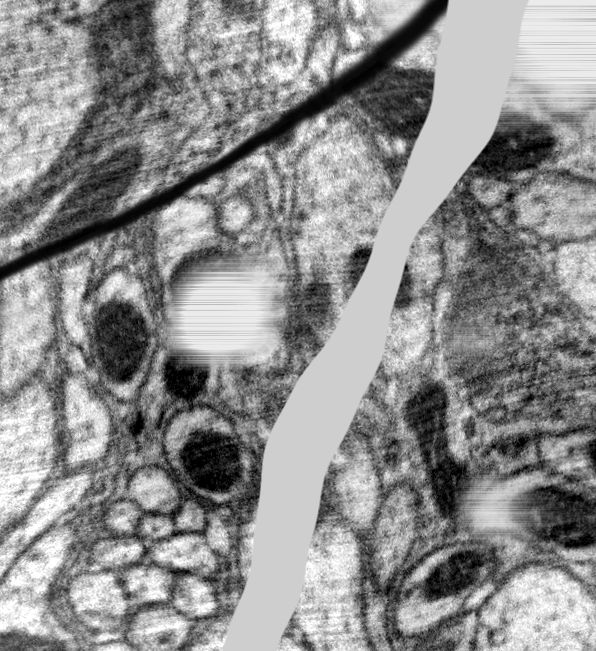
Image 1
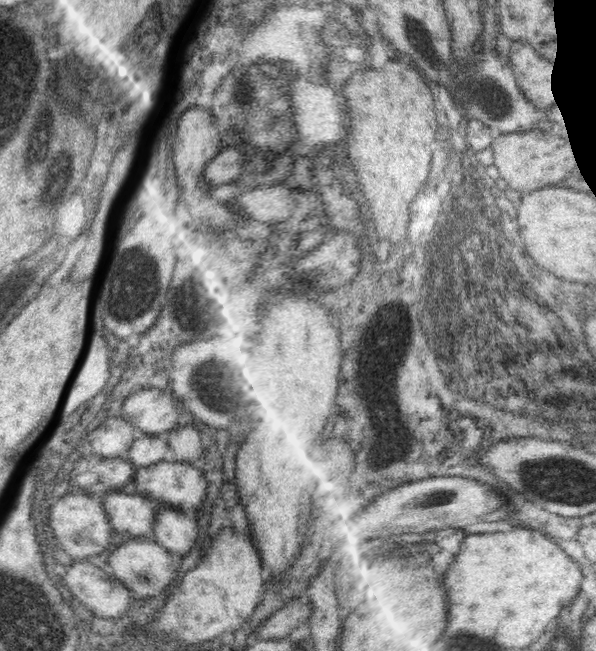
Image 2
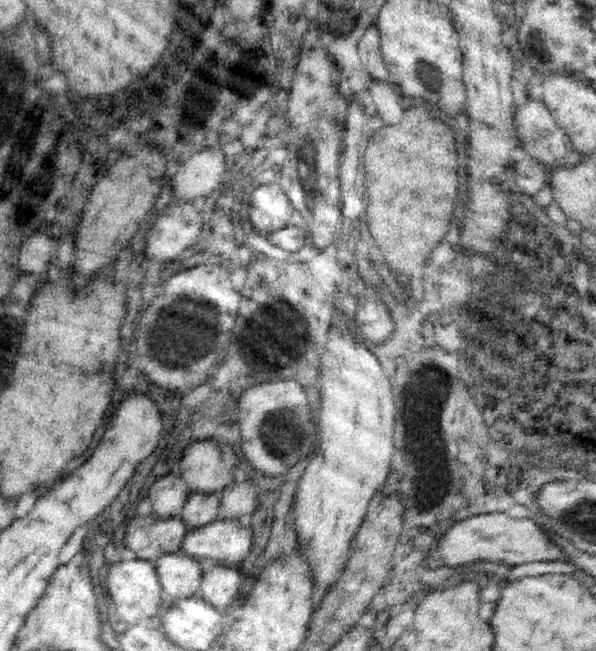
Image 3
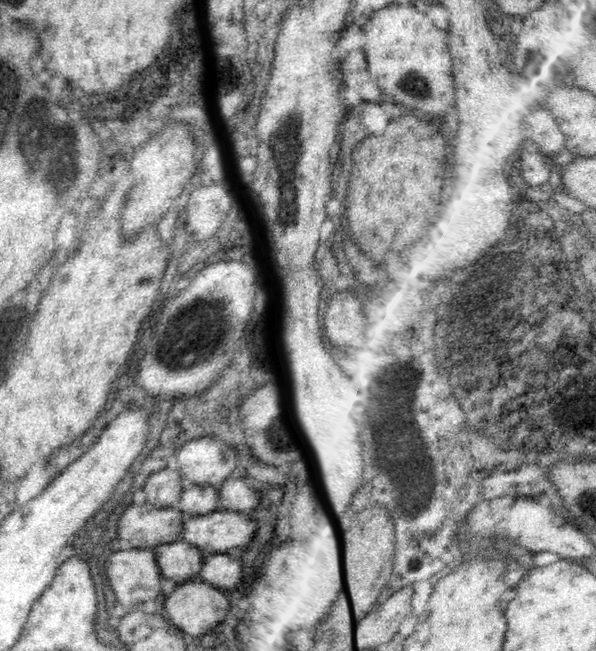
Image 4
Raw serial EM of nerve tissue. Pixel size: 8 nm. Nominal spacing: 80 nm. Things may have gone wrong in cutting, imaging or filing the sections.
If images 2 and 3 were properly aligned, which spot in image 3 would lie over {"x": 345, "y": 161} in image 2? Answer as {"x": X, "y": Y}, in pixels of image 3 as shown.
{"x": 360, "y": 237}

